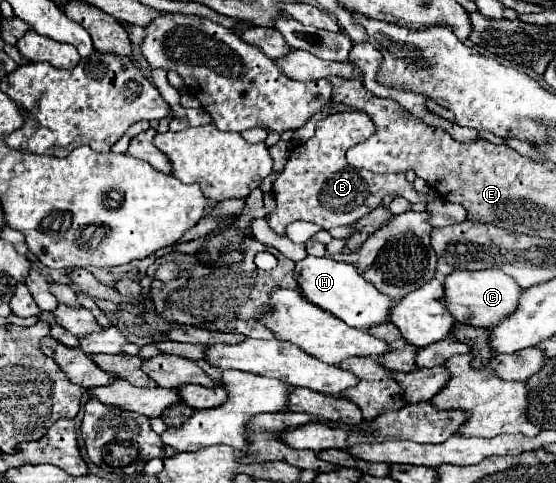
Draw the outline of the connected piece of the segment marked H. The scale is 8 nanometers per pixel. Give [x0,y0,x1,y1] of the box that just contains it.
[295,257,395,329]

